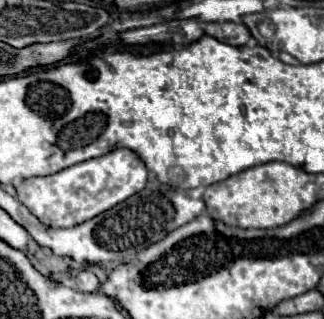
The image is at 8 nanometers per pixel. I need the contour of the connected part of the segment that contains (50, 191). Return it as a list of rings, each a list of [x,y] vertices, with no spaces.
[[[113,149],[107,155],[67,167],[55,175],[31,177],[17,187],[17,199],[47,227],[75,227],[139,193],[147,185],[147,167],[131,149]]]

